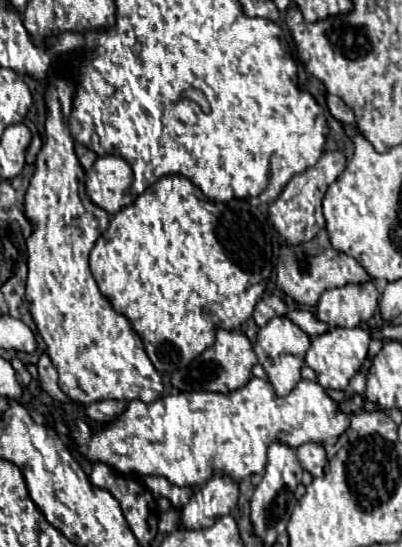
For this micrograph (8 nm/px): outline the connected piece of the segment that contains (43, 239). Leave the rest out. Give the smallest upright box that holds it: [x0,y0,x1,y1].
[25,65,163,405]

